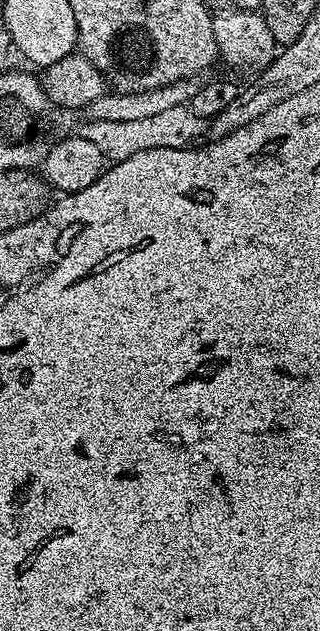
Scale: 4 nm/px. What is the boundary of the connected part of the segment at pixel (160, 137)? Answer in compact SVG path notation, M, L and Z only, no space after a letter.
M179 105L176 109L167 109L155 113L153 117L143 117L137 121L96 121L83 122L80 135L92 141L107 160L117 161L132 157L144 149L180 149L197 144L198 139L207 134L207 120L196 117L189 105Z

